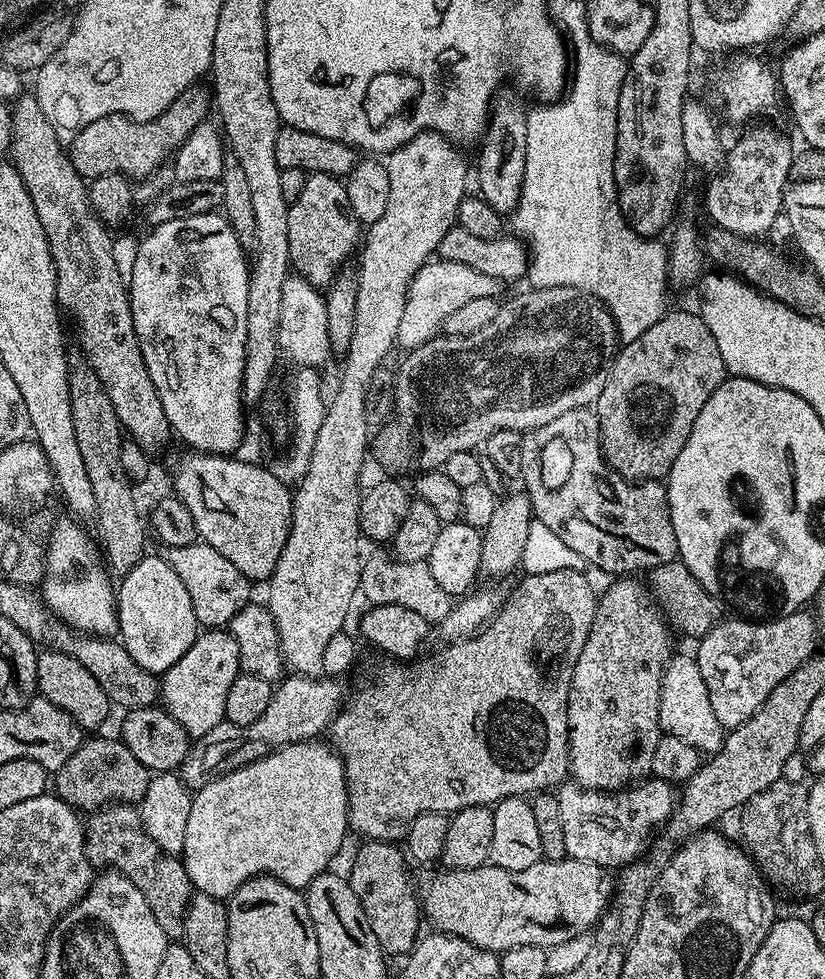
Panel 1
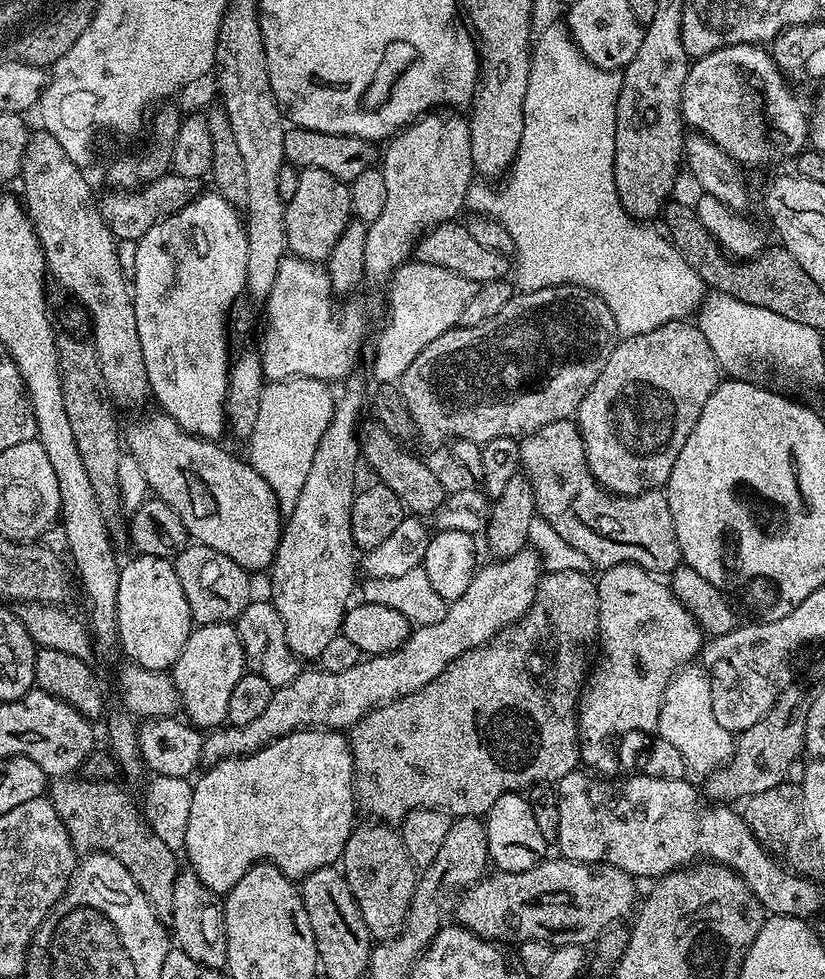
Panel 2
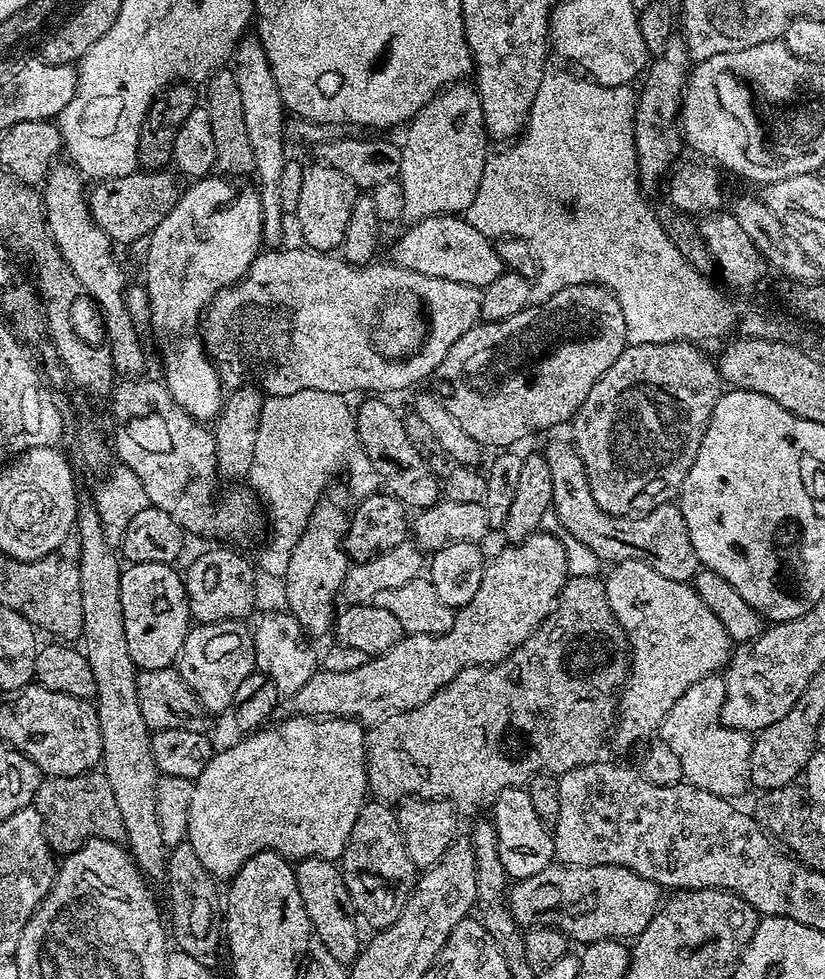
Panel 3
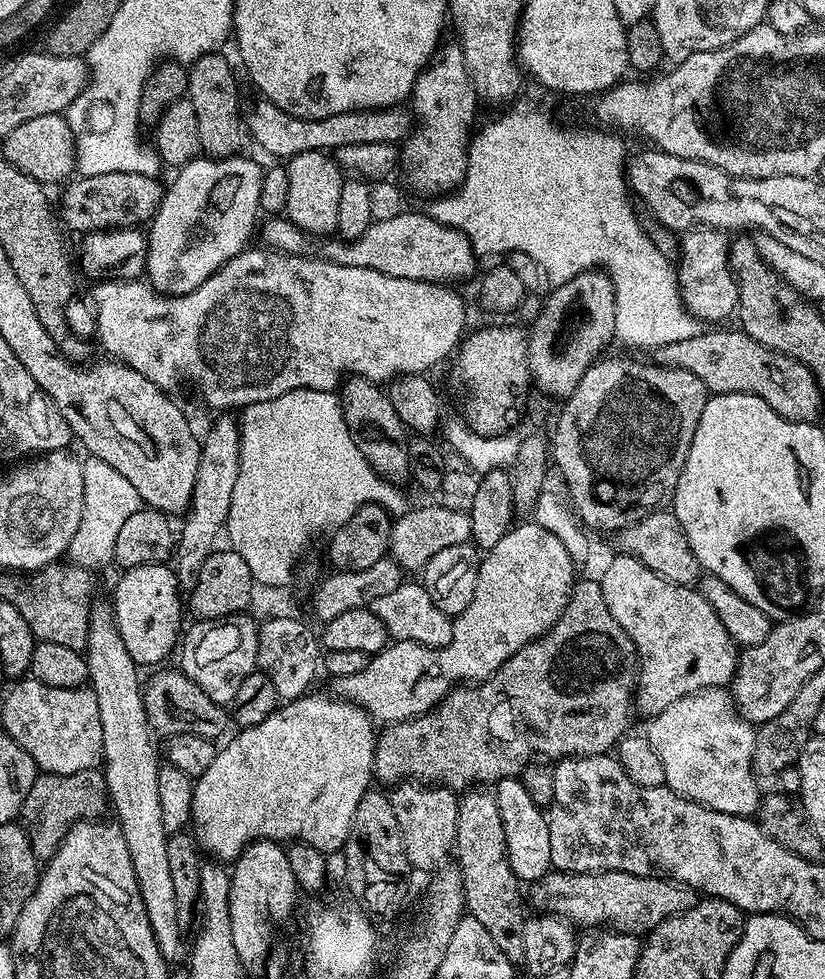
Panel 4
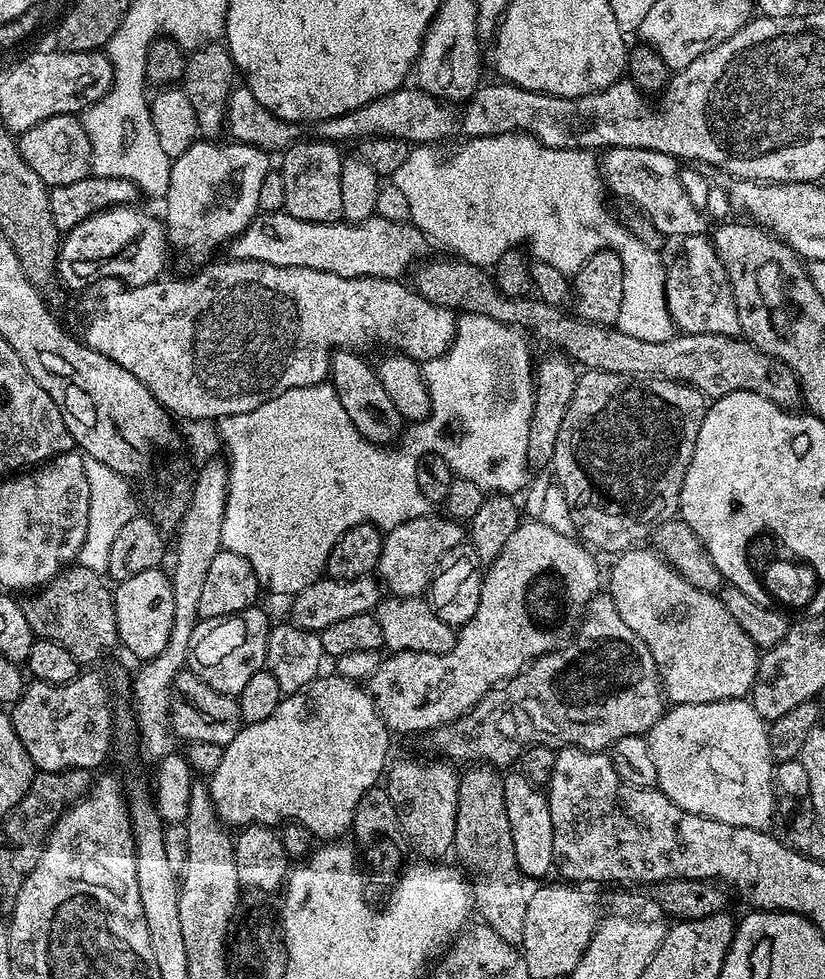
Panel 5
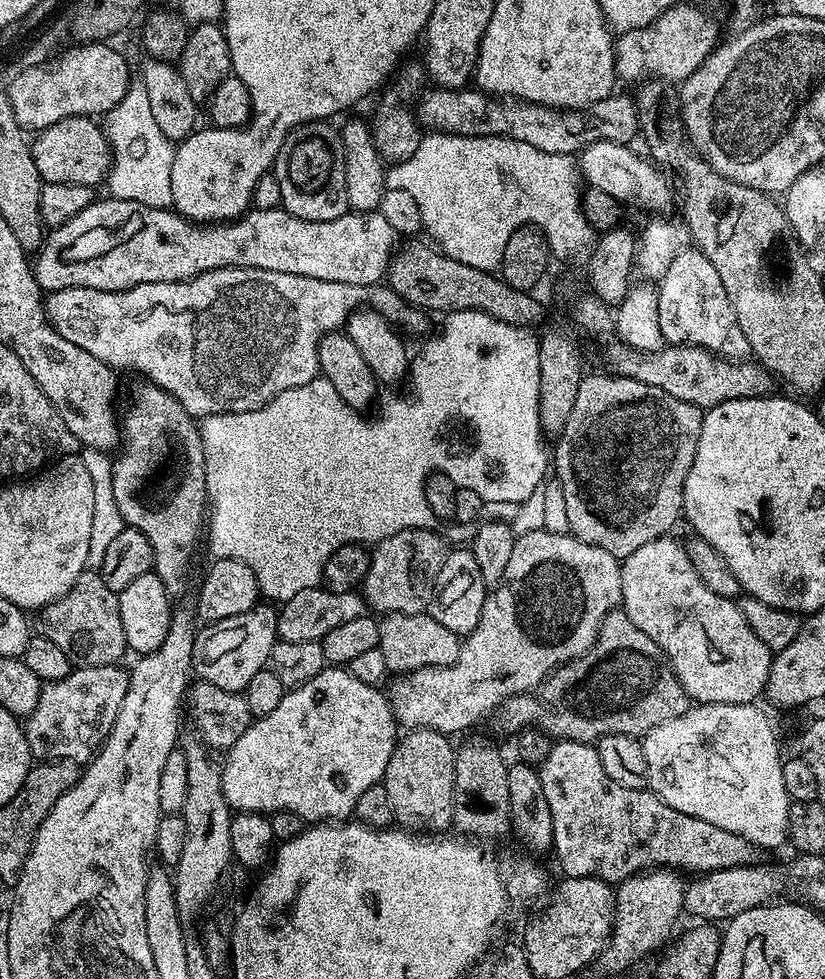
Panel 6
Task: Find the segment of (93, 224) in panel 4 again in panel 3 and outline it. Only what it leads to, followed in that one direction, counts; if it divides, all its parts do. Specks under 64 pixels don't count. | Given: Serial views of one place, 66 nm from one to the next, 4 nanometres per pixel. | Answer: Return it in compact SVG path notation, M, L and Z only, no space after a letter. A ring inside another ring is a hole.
M129 170L124 176L105 176L97 179L93 183L96 185L93 188L91 185L86 192L88 212L92 216L92 221L117 245L132 244L135 240L143 241L149 232L156 229L156 221L167 214L182 194L182 188L176 185L177 177L169 172L168 170Z

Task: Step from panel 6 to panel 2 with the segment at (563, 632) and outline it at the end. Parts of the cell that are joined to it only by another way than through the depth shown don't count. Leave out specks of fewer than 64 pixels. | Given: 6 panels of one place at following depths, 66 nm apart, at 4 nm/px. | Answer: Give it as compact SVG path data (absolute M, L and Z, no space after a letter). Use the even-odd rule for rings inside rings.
M529 546L523 548L518 554L496 558L491 562L493 564L488 564L485 568L484 565L477 567L470 586L466 586L466 594L462 594L449 603L446 618L442 618L442 622L417 627L409 636L408 641L398 650L390 654L369 655L361 659L358 664L351 666L350 670L338 673L301 670L298 678L290 682L290 686L282 686L273 691L270 706L266 706L266 711L258 718L254 718L254 722L246 722L246 726L241 728L221 726L209 731L204 737L201 761L211 766L235 756L249 756L251 752L265 748L278 738L289 736L292 732L302 732L306 728L350 730L362 717L373 712L375 708L381 708L383 704L389 704L392 700L400 699L401 696L414 694L430 682L434 682L434 678L438 678L438 674L445 672L462 654L475 648L481 648L489 640L494 639L503 628L509 628L516 621L521 620L532 605L536 587L540 585L542 575L540 555Z

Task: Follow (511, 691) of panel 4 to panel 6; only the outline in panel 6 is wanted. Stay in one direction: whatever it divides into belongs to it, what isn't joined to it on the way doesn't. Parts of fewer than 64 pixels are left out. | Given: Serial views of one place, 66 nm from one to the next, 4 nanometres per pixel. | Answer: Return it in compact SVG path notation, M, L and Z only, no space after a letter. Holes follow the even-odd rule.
M617 610L606 614L598 630L598 638L589 652L558 666L531 692L520 692L504 701L498 709L498 717L508 728L523 730L533 727L556 740L577 740L583 744L592 744L610 734L642 738L654 730L654 726L662 726L662 722L670 722L670 718L686 714L689 706L686 690L682 690L678 678L664 659L664 651L650 638L646 638L638 626L634 626L625 612Z

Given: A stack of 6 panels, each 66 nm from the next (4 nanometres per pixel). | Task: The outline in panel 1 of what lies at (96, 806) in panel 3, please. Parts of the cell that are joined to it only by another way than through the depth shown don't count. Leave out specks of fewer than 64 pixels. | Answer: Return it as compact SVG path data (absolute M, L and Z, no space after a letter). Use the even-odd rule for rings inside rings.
M110 804L106 808L95 809L87 818L84 829L85 850L92 858L98 859L109 869L121 872L146 898L146 906L158 918L158 926L170 938L180 938L184 934L184 910L188 907L194 889L184 869L180 856L170 856L155 845L142 826L139 807L130 804Z

